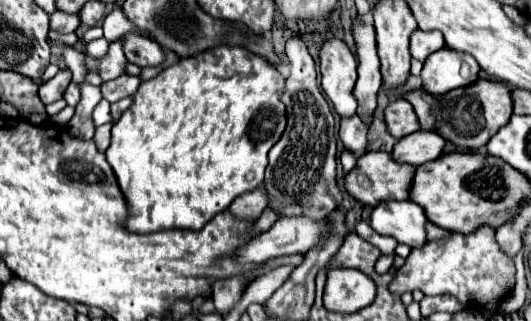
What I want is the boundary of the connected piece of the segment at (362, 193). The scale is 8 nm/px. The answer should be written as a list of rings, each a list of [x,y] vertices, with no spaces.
[[[368,151],[366,155],[358,157],[354,171],[350,171],[346,175],[344,183],[346,183],[346,191],[354,199],[376,207],[380,201],[406,201],[406,199],[410,199],[410,187],[412,187],[414,173],[416,173],[416,167],[396,163],[390,153]]]

